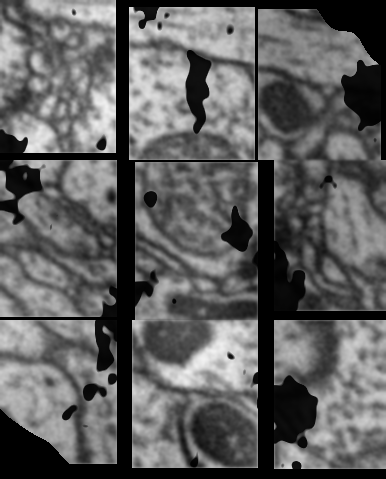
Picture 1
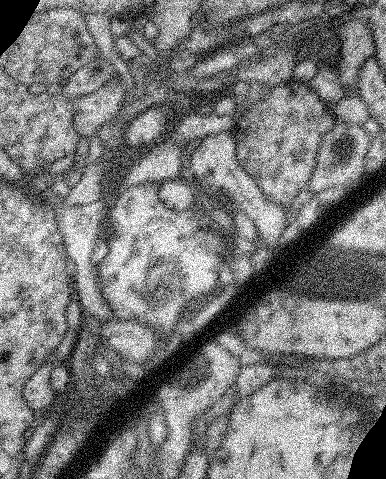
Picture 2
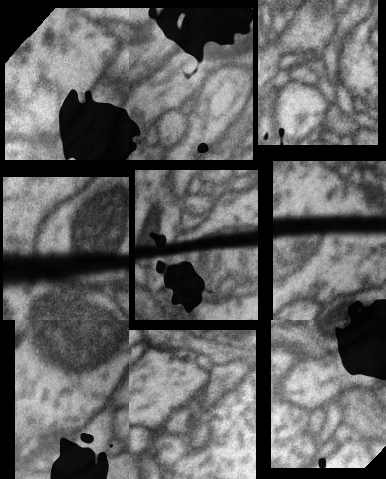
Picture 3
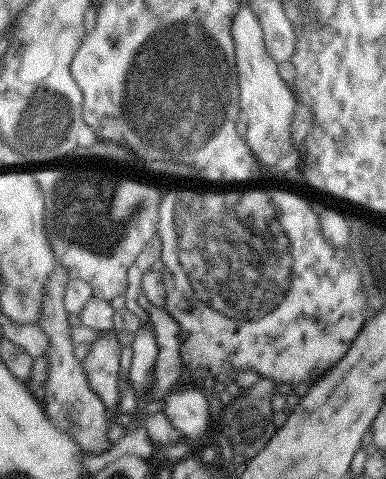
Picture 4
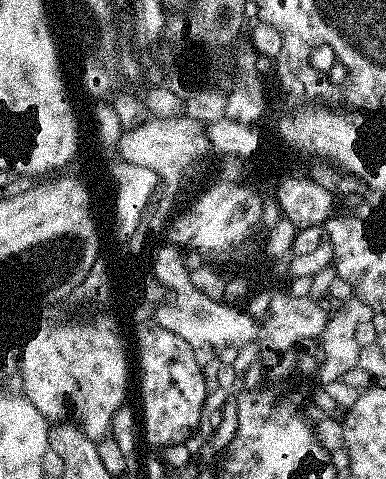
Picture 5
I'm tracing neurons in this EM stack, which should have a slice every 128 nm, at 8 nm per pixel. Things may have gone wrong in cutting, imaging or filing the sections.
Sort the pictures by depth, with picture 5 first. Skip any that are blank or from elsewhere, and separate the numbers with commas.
5, 2, 4, 3, 1

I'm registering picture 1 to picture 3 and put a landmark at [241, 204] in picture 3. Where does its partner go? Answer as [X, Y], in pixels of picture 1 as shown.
[104, 204]

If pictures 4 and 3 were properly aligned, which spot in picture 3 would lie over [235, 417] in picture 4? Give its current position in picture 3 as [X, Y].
[352, 139]

